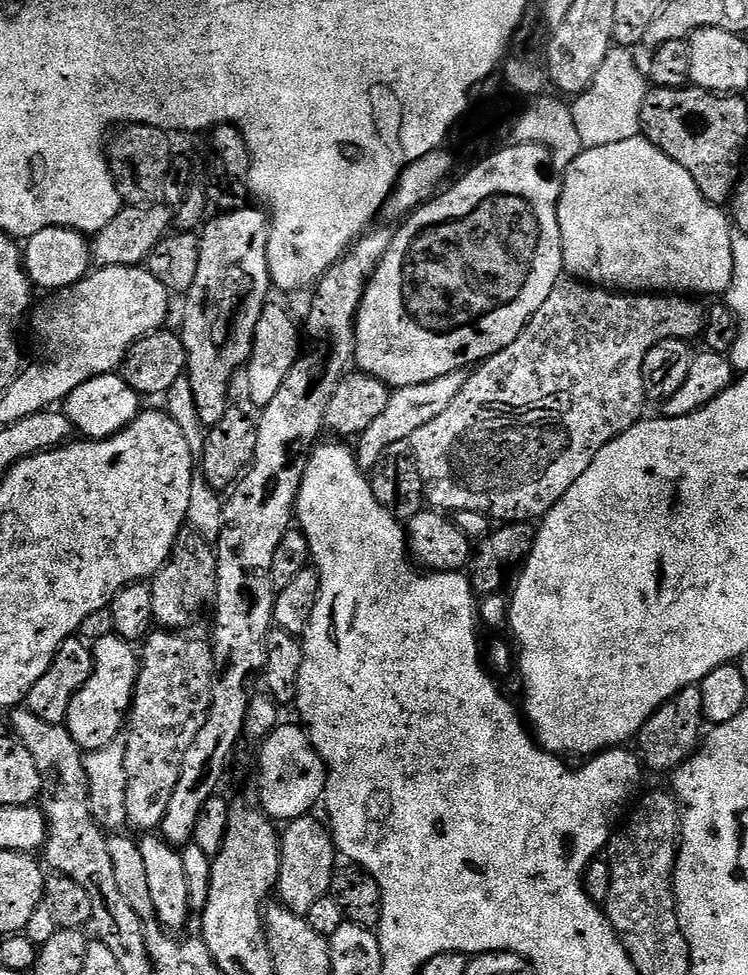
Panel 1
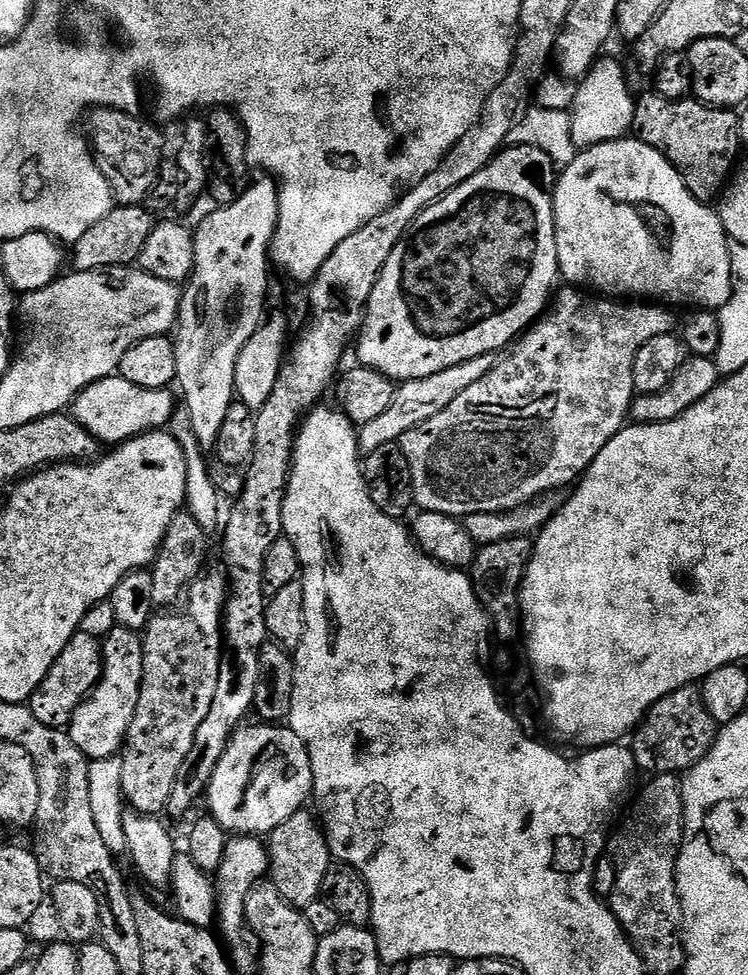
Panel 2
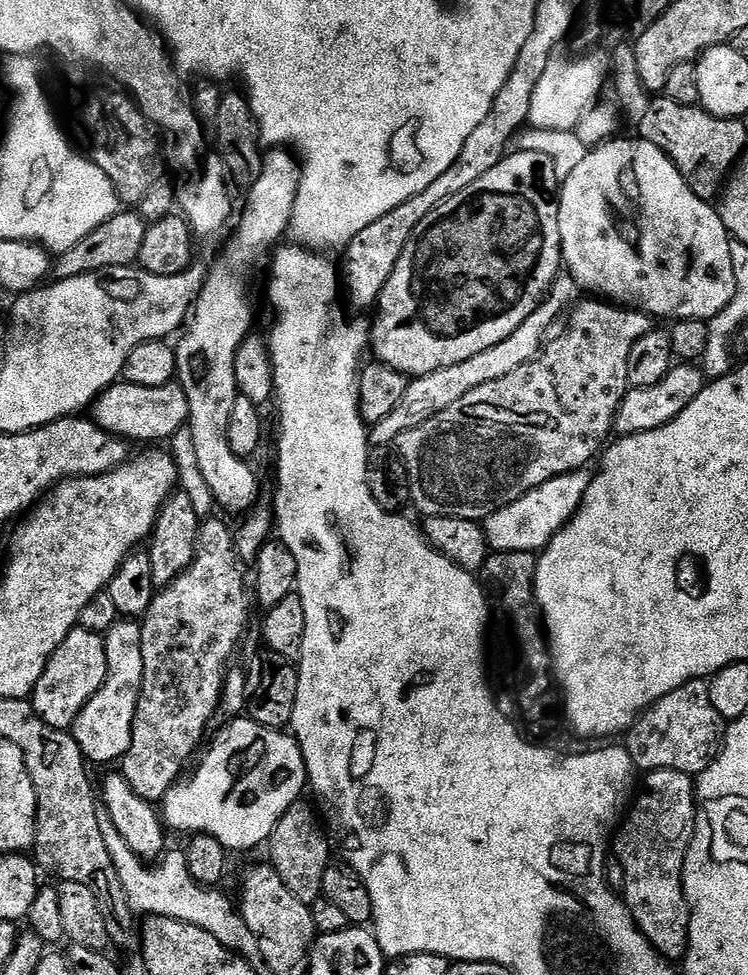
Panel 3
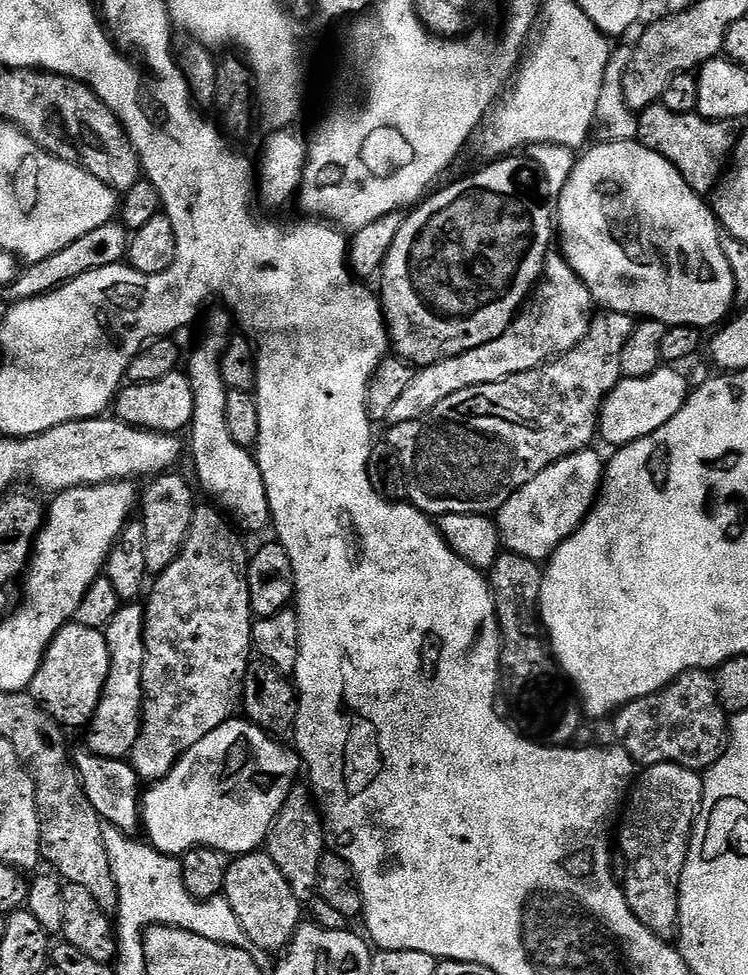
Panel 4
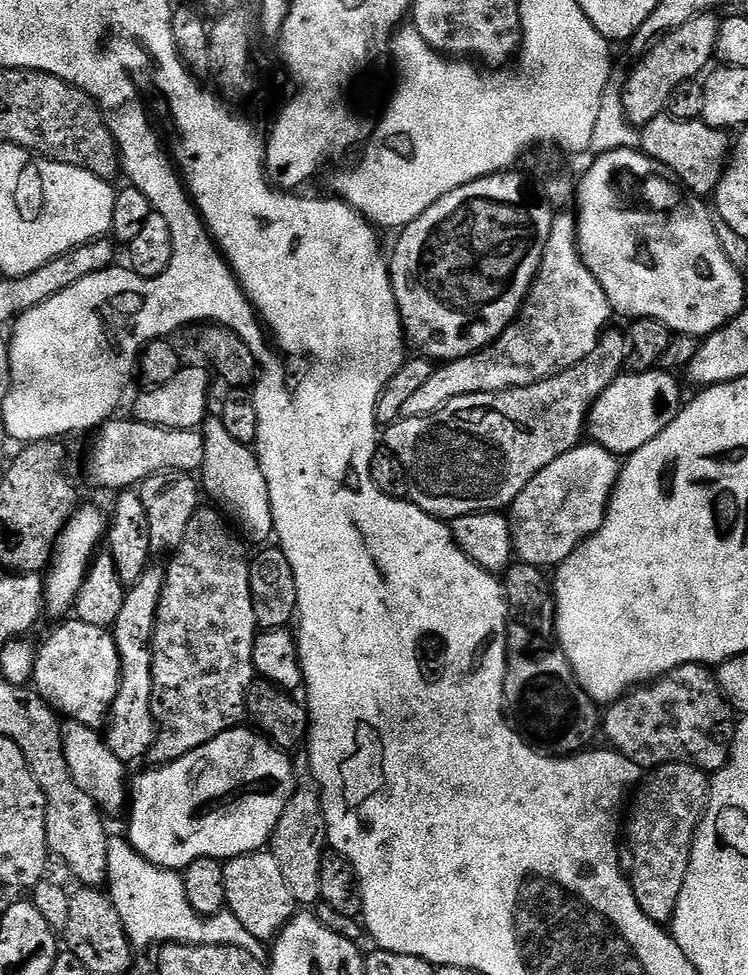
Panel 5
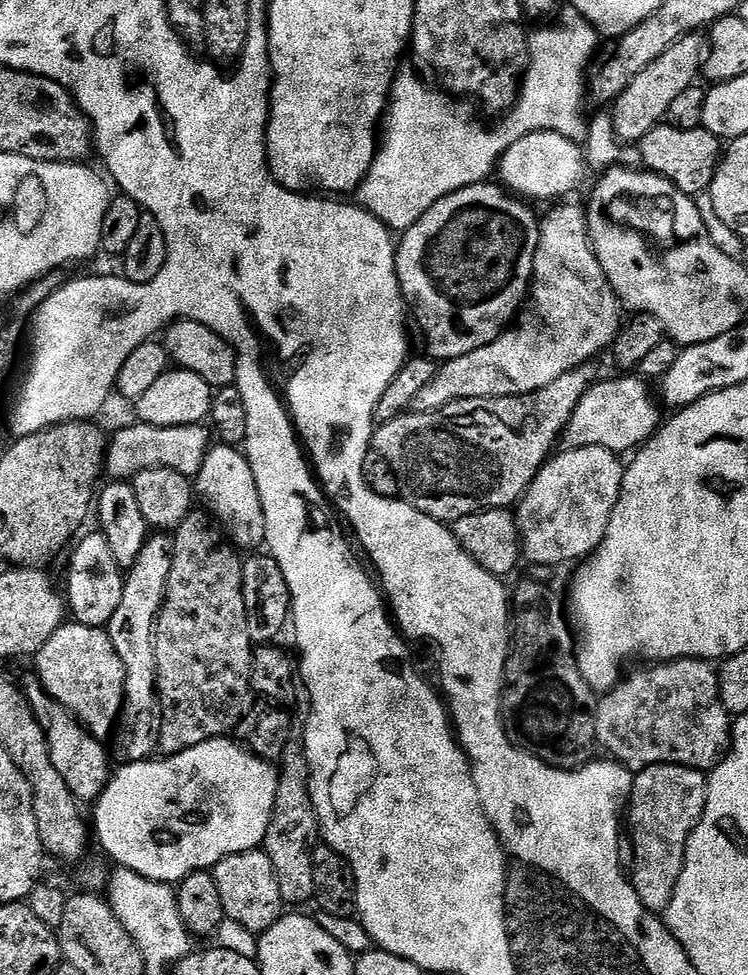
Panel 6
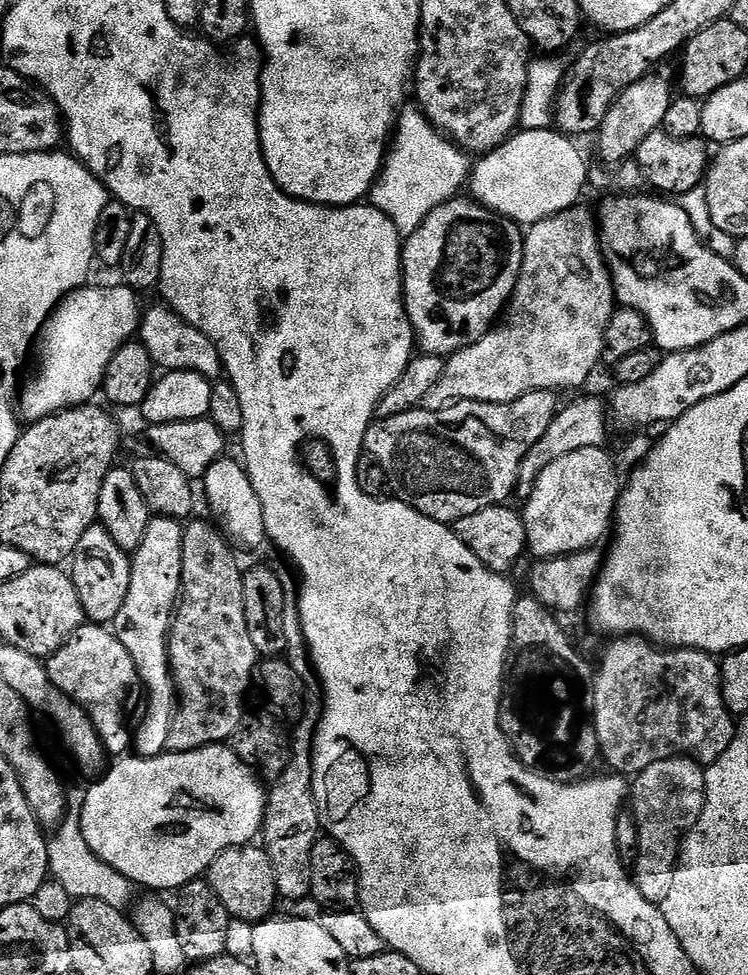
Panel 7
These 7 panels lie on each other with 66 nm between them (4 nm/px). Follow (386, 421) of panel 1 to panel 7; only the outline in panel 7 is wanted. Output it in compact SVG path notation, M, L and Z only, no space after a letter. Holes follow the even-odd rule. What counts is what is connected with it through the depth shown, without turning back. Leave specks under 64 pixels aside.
M573 206L531 225L524 232L522 270L512 298L508 301L506 320L476 343L447 357L444 377L426 394L423 407L441 412L450 404L464 400L505 404L525 396L527 392L556 392L560 388L580 388L596 363L604 360L604 339L612 313L618 307L614 277L600 243L597 221L581 206Z

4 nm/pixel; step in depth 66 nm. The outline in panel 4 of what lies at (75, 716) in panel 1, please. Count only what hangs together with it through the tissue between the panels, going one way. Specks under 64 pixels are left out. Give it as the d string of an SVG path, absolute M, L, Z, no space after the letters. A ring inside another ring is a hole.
M125 603L114 622L106 629L112 669L104 687L104 697L87 729L87 747L98 756L123 760L135 748L140 738L140 723L144 711L144 608L139 603Z

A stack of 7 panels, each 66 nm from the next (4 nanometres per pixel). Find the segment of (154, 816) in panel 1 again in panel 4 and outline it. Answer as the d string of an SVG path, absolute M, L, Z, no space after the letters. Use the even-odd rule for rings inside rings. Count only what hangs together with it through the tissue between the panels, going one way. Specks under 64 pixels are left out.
M215 506L207 507L197 507L180 557L155 577L152 597L150 592L144 608L144 711L140 738L130 753L130 763L144 782L165 780L187 752L189 755L196 744L233 719L250 676L248 659L254 656L254 617L248 589L250 552L244 549L225 513Z

